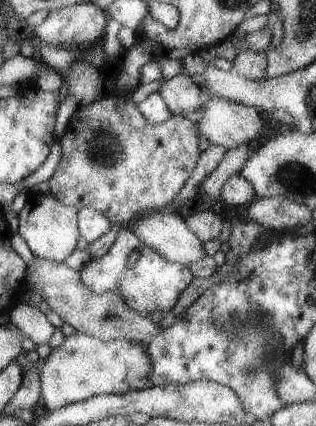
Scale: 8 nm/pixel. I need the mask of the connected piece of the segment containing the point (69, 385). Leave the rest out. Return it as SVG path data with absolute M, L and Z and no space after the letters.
M76 333L65 338L62 344L52 349L41 375L41 397L46 410L57 410L58 408L90 399L98 394L125 394L130 390L141 390L151 386L149 375L153 369L151 357L146 351L146 347L126 340L102 341L101 339Z

